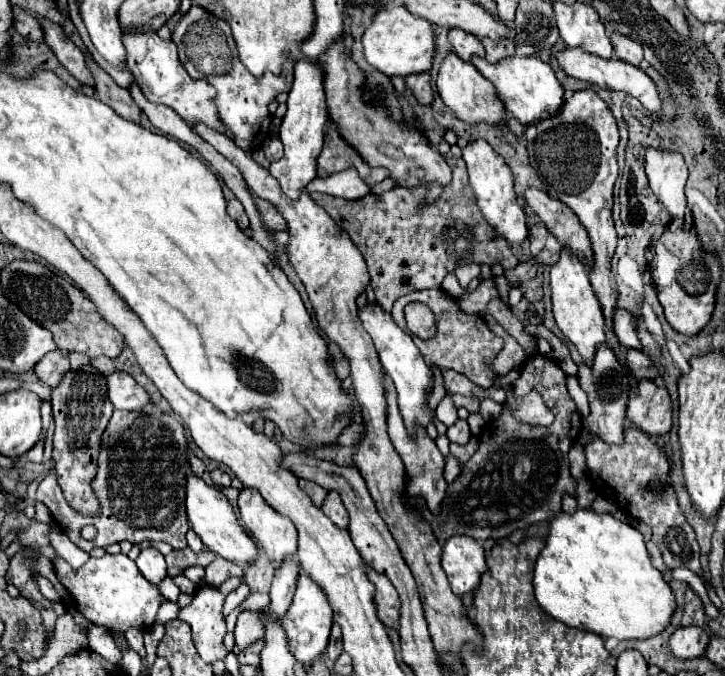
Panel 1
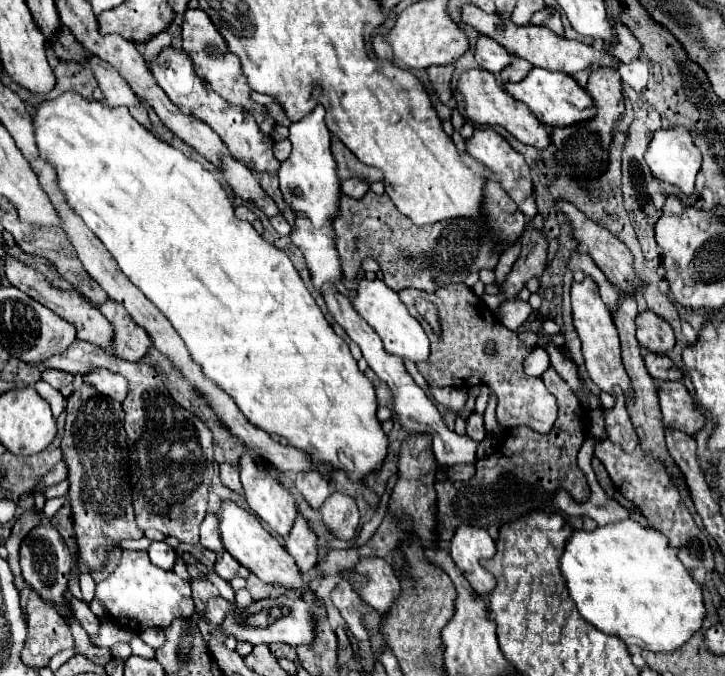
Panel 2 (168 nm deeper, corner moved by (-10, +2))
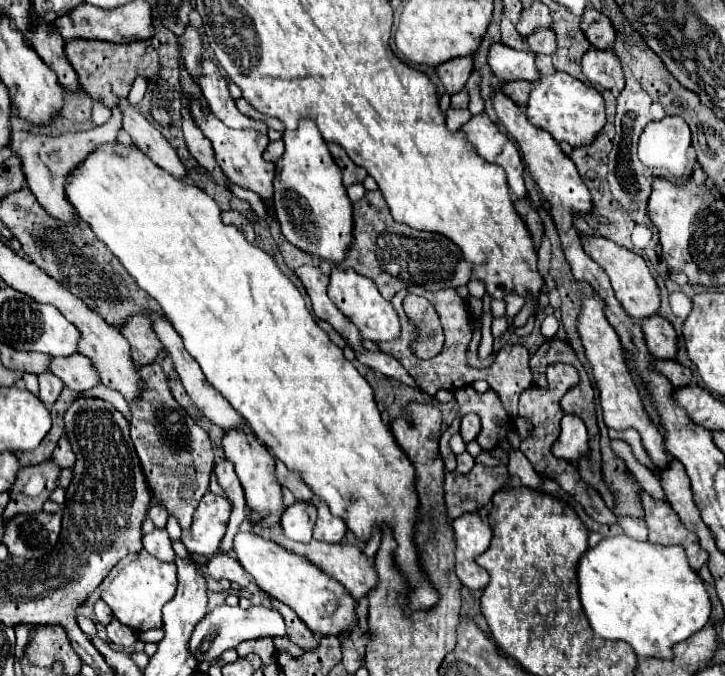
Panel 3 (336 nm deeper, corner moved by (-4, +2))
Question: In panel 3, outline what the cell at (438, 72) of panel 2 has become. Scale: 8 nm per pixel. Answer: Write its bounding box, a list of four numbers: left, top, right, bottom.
[437,57,471,95]

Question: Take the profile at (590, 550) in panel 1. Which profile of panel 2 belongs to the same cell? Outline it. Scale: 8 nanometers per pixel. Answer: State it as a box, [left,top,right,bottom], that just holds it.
[561,519,705,651]

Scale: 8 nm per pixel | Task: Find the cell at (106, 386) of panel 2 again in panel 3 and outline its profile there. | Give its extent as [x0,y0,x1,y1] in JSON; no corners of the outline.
[51,353,101,391]

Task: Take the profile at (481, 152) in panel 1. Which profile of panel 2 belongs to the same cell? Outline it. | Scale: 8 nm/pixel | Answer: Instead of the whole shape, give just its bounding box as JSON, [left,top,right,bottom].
[465,129,537,219]

